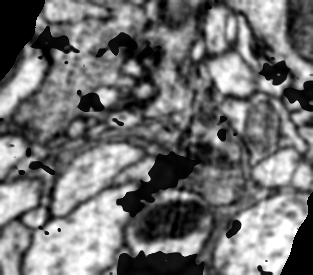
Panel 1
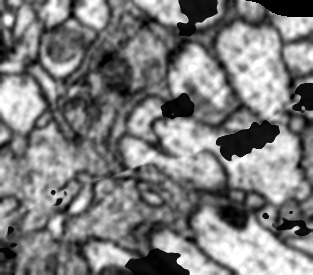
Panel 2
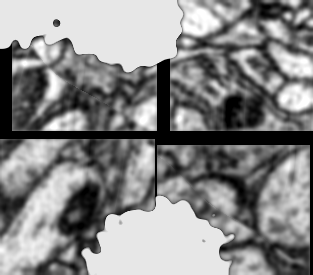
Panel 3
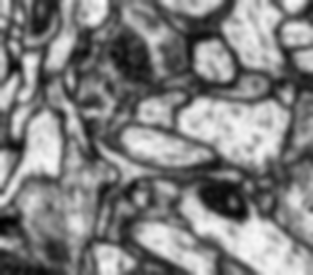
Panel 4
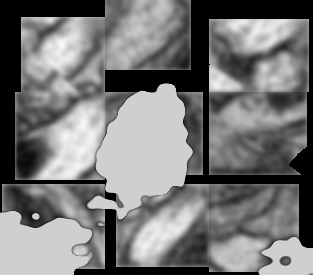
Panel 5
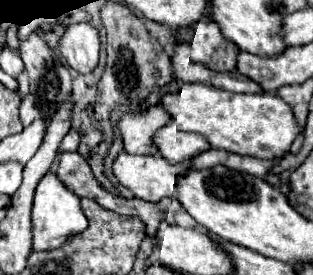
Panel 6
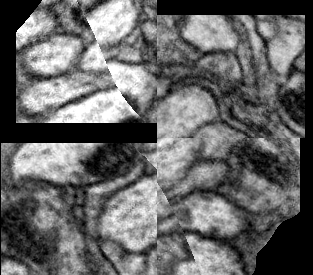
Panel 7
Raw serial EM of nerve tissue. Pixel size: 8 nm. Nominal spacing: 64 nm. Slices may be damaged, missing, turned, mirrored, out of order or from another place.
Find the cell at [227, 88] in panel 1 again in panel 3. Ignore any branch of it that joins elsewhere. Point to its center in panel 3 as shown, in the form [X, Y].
[195, 16]

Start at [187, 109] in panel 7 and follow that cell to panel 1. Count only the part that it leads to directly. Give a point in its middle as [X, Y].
[92, 169]

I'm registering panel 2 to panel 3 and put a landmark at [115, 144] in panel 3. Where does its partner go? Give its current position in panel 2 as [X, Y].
[158, 184]

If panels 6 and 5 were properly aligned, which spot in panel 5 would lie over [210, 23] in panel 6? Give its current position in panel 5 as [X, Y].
[249, 67]

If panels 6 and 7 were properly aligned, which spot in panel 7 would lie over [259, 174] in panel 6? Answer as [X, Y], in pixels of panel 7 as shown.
[92, 187]

